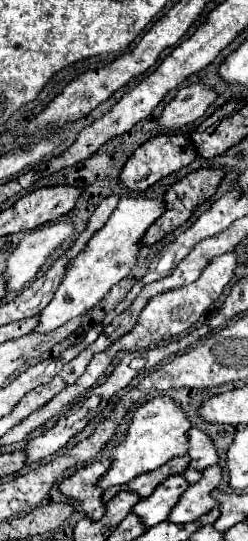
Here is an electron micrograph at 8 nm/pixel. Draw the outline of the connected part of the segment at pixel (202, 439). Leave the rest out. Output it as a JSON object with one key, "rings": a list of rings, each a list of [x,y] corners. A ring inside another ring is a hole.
{"rings":[[[193,427],[189,431],[189,455],[191,465],[183,473],[183,477],[187,477],[189,483],[197,483],[203,477],[203,469],[219,463],[219,453],[213,439],[199,427]]]}

